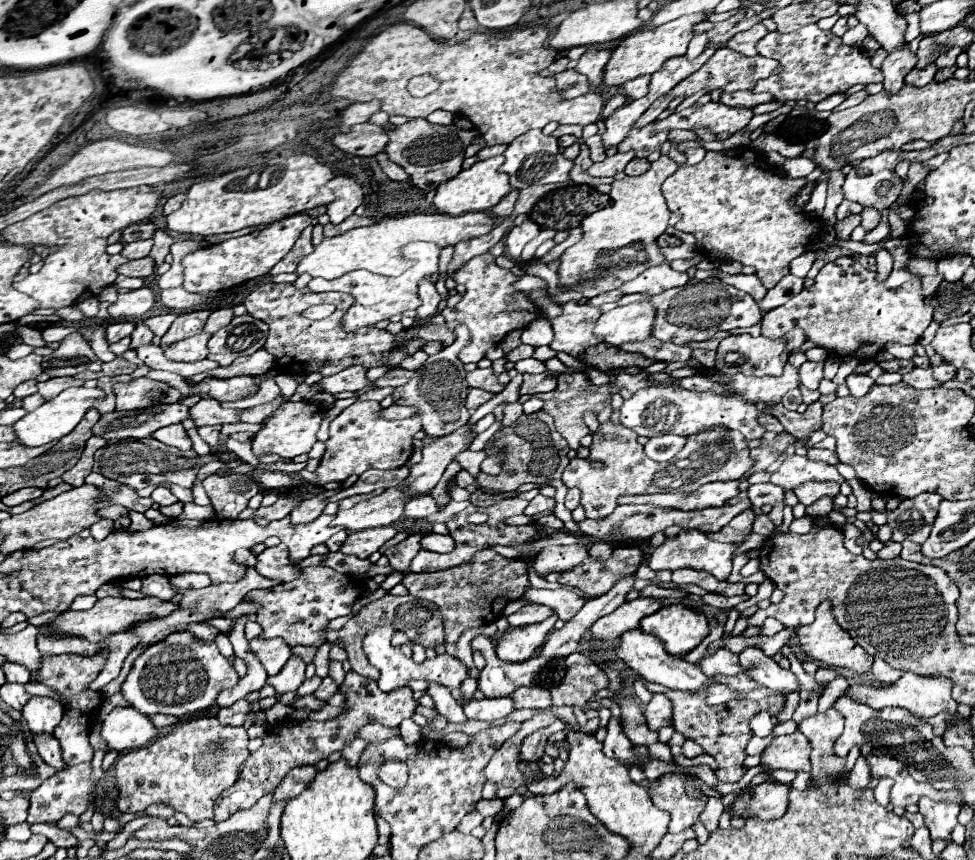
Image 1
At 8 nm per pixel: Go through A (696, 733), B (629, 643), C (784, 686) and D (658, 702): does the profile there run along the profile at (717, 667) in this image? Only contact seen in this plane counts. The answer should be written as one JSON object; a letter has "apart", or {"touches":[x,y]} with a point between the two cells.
{"A":{"touches":[728,676]},"B":{"touches":[703,671]},"C":{"touches":[740,664]},"D":"apart"}

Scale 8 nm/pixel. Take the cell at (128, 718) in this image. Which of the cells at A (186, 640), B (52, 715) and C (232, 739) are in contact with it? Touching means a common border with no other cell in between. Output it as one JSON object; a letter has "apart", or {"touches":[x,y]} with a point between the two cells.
{"A":{"touches":[138,710]},"B":"apart","C":{"touches":[142,746]}}

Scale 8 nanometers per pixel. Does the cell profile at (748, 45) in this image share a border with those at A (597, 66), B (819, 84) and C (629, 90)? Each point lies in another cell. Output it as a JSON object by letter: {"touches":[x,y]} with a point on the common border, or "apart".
{"A":"apart","B":{"touches":[758,42]},"C":"apart"}

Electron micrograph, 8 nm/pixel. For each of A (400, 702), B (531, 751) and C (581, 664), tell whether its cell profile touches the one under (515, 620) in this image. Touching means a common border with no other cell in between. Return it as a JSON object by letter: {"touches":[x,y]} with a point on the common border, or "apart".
{"A":"apart","B":"apart","C":"apart"}

